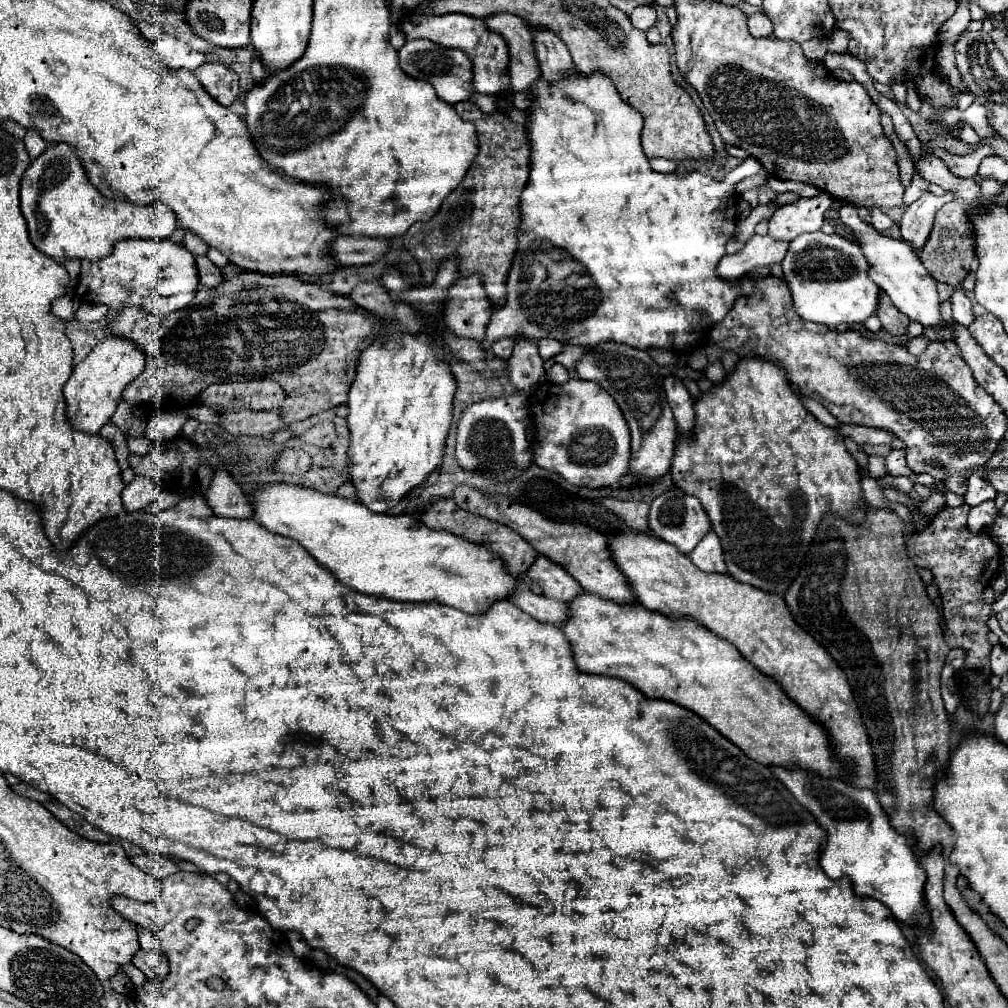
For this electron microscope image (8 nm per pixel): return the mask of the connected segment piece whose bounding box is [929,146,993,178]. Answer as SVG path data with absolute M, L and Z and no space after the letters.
M929 146L929 150L939 156L955 176L961 176L961 178L973 178L977 174L977 168L981 164L981 160L987 156L987 154L993 154L993 150L989 146L981 146L979 150L975 150L973 154L967 154L967 156L957 156L957 154L951 154L943 148L937 148L937 146Z

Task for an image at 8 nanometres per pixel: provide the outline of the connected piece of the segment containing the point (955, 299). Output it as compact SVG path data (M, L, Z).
M955 288L955 292L951 294L949 300L951 300L951 306L953 306L953 320L963 324L963 326L969 326L975 320L969 296L961 288Z

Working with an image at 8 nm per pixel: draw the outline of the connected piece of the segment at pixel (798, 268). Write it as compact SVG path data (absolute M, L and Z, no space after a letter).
M811 232L801 234L789 244L789 252L783 258L783 278L791 290L795 312L809 322L825 324L829 328L835 328L839 324L863 324L875 310L877 310L877 284L873 284L867 278L867 260L861 254L861 248L839 234L823 234L823 232Z

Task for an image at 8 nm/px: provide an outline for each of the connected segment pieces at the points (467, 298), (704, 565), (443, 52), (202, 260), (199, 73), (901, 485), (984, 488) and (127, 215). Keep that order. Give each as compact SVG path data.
M479 274L461 276L449 290L443 324L455 334L473 340L483 340L493 304L485 294Z
M713 530L697 544L697 548L689 554L689 558L703 572L721 572L721 574L727 572L727 566L723 560L723 548Z
M407 40L405 46L399 50L399 54L401 54L399 64L405 70L405 74L409 74L411 78L431 82L437 96L441 100L445 100L447 104L457 104L457 102L469 100L471 94L475 92L471 86L471 62L465 56L465 52L453 50L453 48L443 48L429 40Z
M195 256L195 264L197 264L197 270L199 270L199 282L203 286L215 288L215 286L221 284L221 280L223 280L221 270L207 256Z
M213 62L203 64L195 70L195 78L201 82L201 86L209 92L213 100L217 100L223 106L231 106L237 100L239 94L239 76L227 68L225 64Z
M885 476L885 478L883 478L883 484L895 486L897 490L901 490L901 492L905 492L905 494L909 494L909 492L913 490L913 482L911 482L909 478L903 478L903 476L899 476L899 478L893 478L893 476Z
M969 476L967 478L967 492L963 494L965 504L979 506L985 500L993 500L995 494L997 494L995 488L987 480L983 480L981 476Z
M49 144L25 170L21 178L21 212L27 220L31 242L57 262L65 262L67 258L99 260L109 256L119 240L161 240L169 238L177 228L175 214L167 204L137 206L129 200L109 200L101 196L101 192L89 184L85 168L81 168L81 160L73 156L69 144Z

